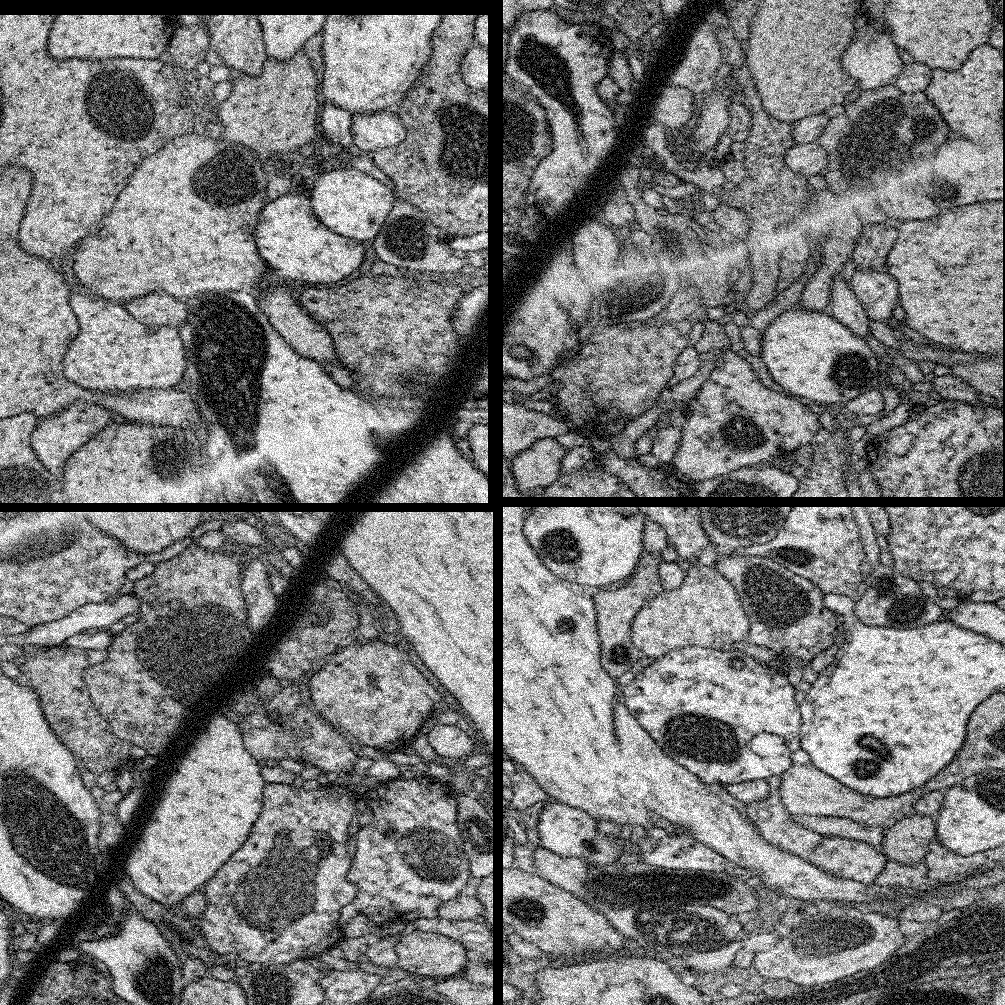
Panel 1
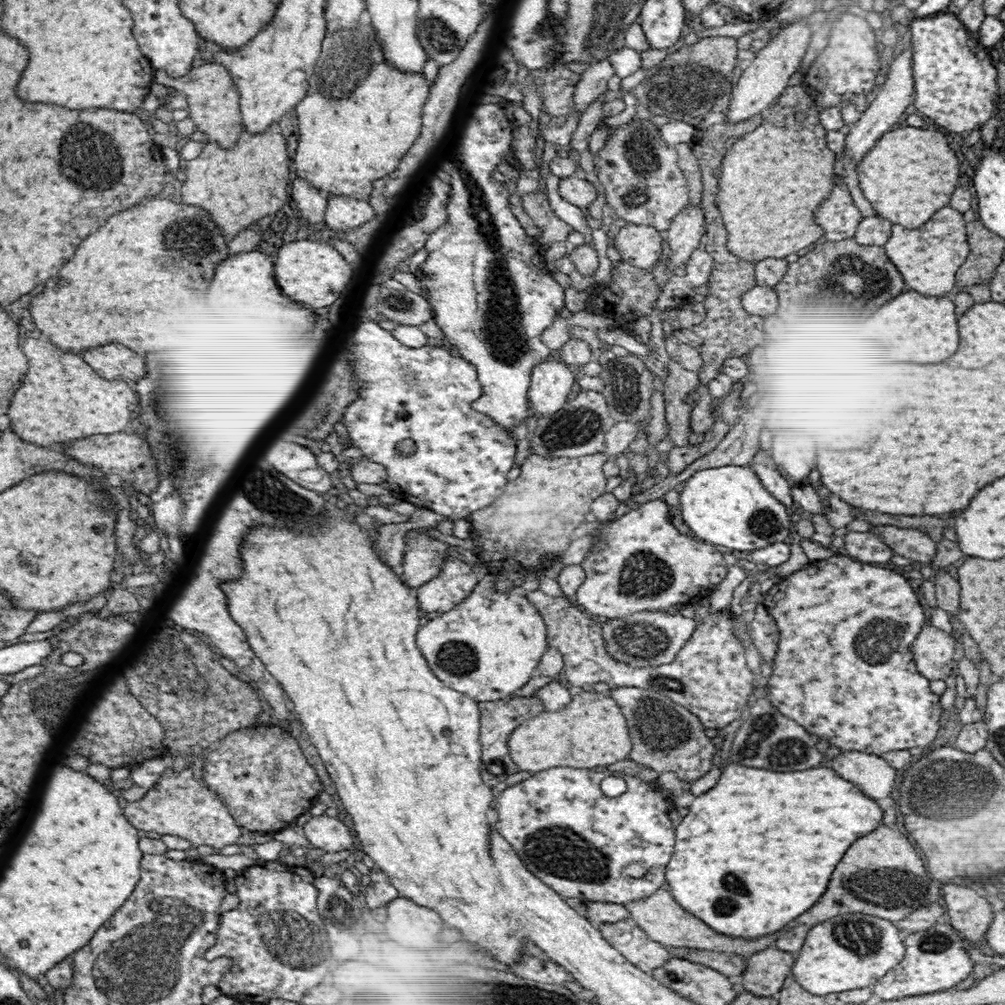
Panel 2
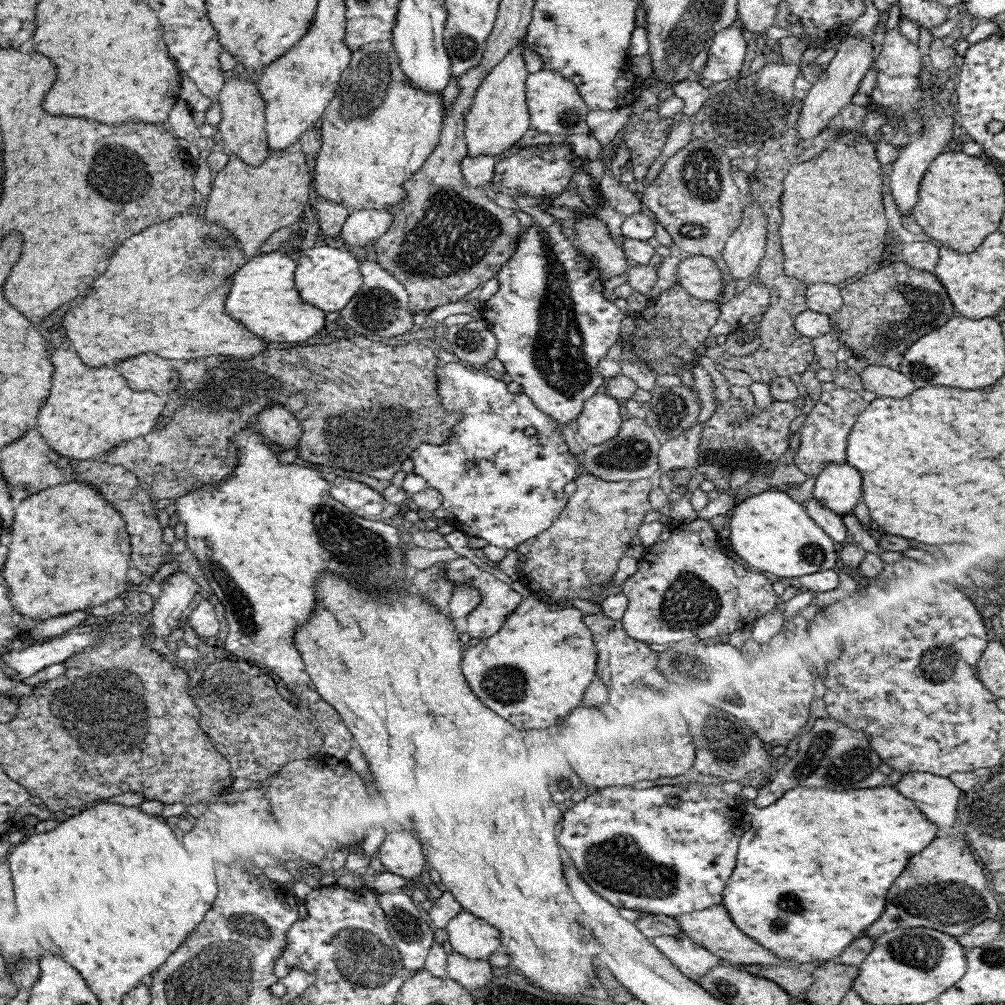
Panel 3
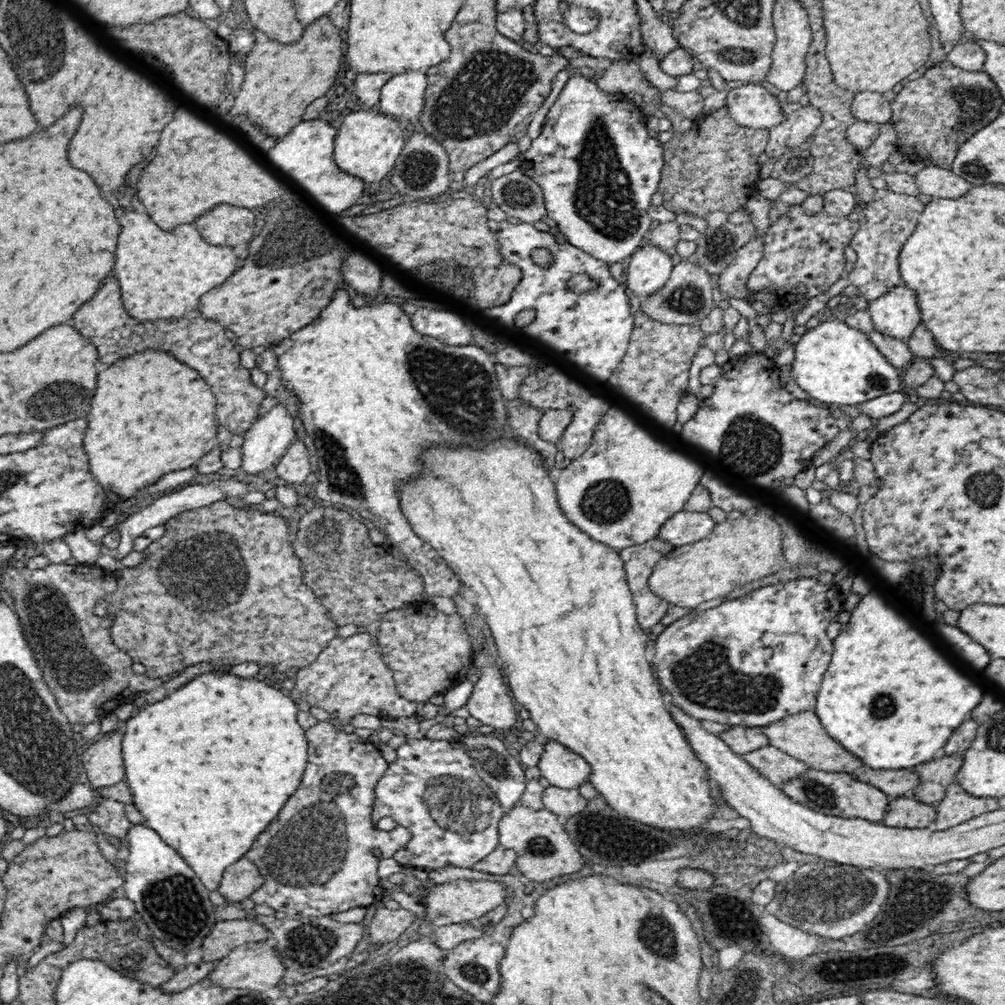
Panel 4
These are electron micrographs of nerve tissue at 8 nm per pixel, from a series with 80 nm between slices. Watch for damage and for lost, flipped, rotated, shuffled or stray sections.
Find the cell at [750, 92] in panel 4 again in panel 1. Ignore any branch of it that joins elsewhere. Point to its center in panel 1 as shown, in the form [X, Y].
[668, 104]

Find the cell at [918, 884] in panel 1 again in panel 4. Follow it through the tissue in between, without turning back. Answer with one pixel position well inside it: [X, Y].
[902, 813]

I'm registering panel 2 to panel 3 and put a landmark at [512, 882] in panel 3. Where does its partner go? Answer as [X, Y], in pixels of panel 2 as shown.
[447, 865]

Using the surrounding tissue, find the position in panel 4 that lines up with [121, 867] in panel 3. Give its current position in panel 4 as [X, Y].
[226, 726]

